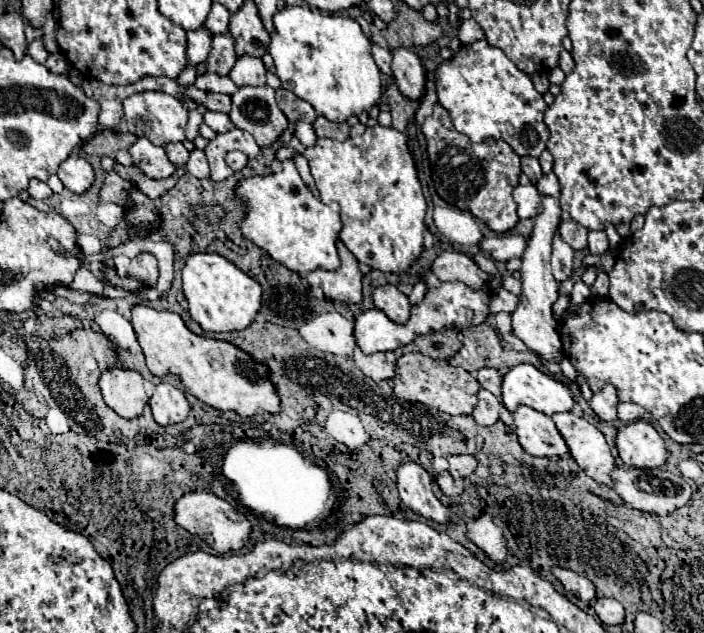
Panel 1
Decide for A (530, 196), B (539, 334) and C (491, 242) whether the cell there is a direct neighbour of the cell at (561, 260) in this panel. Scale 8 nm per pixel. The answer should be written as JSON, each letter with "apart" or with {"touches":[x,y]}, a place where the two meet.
{"A":"apart","B":{"touches":[550,260]},"C":"apart"}

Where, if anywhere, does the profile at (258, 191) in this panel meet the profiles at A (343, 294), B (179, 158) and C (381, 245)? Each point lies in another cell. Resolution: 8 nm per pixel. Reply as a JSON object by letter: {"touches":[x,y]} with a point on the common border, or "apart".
{"A":{"touches":[326,269]},"B":"apart","C":{"touches":[339,214]}}

